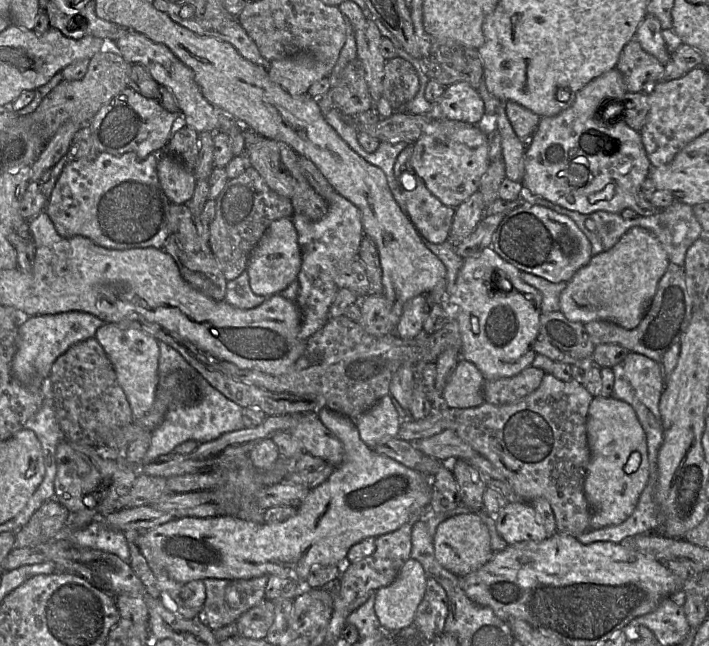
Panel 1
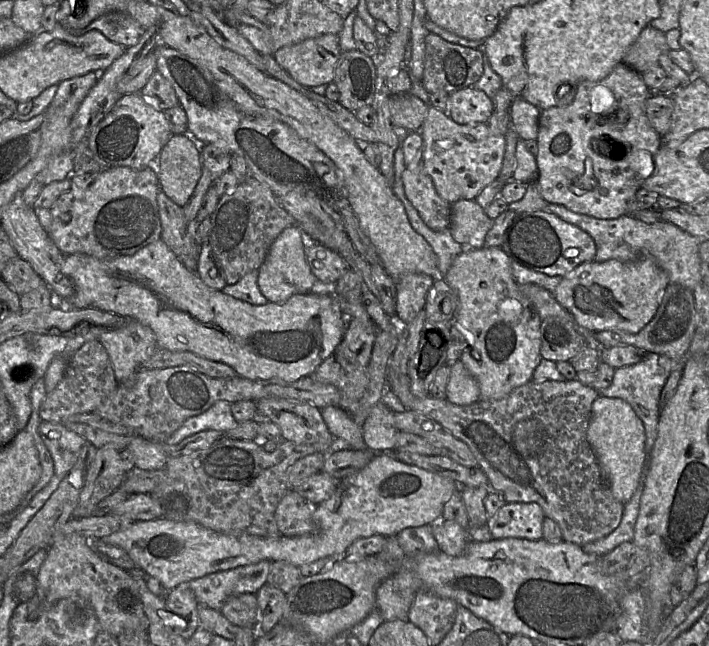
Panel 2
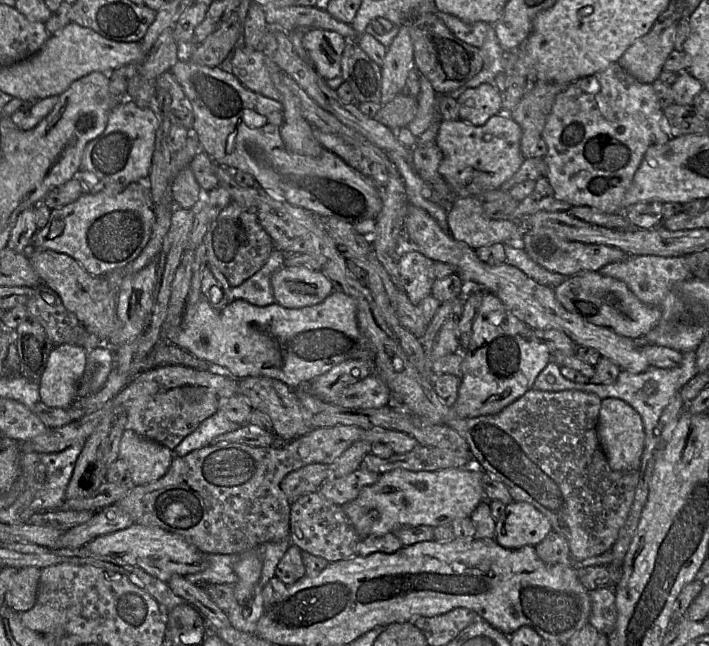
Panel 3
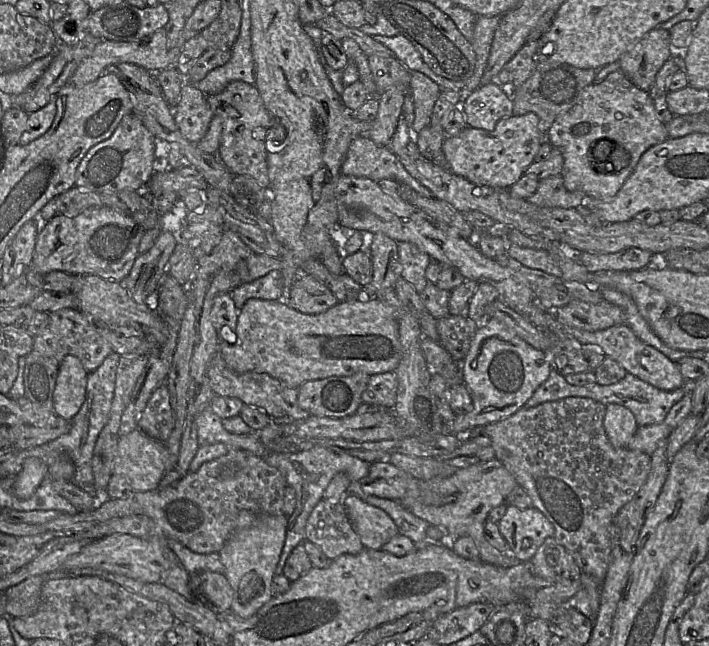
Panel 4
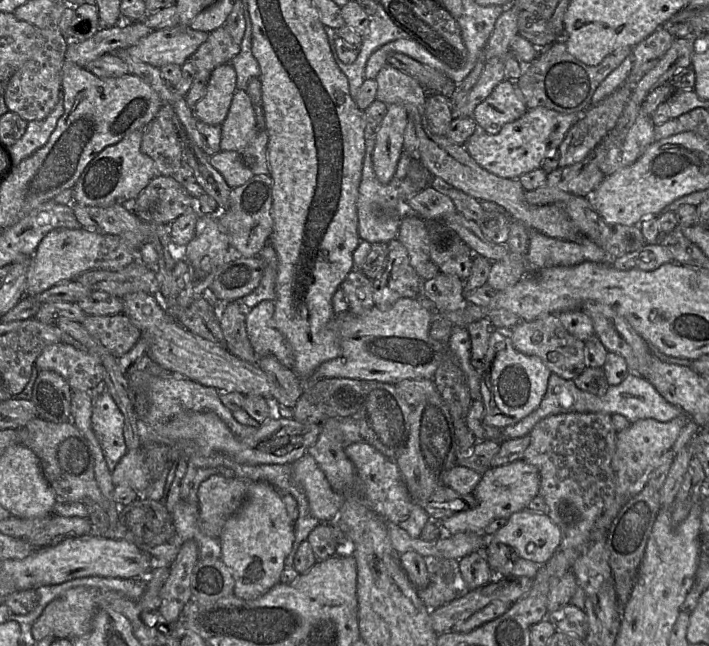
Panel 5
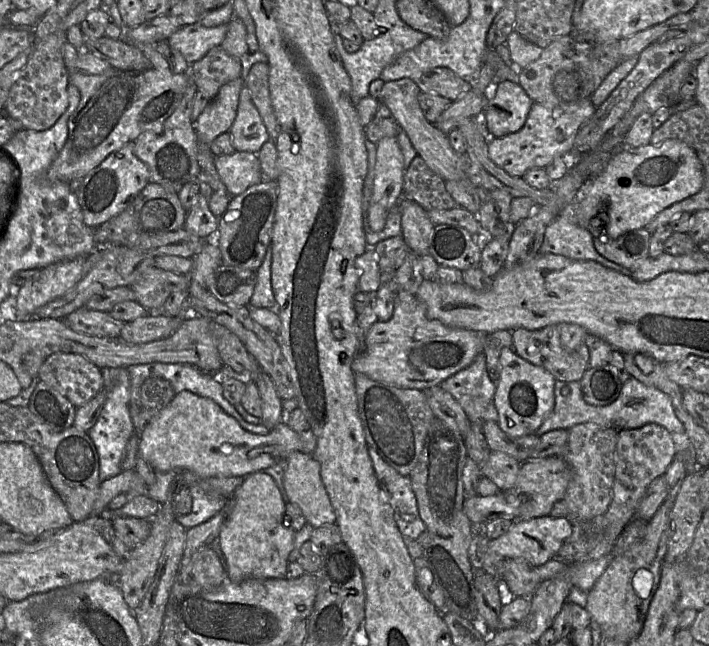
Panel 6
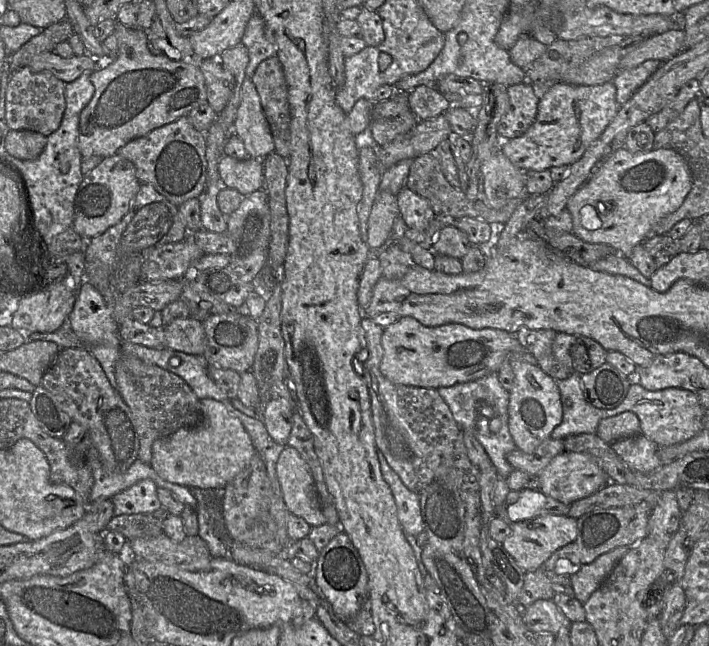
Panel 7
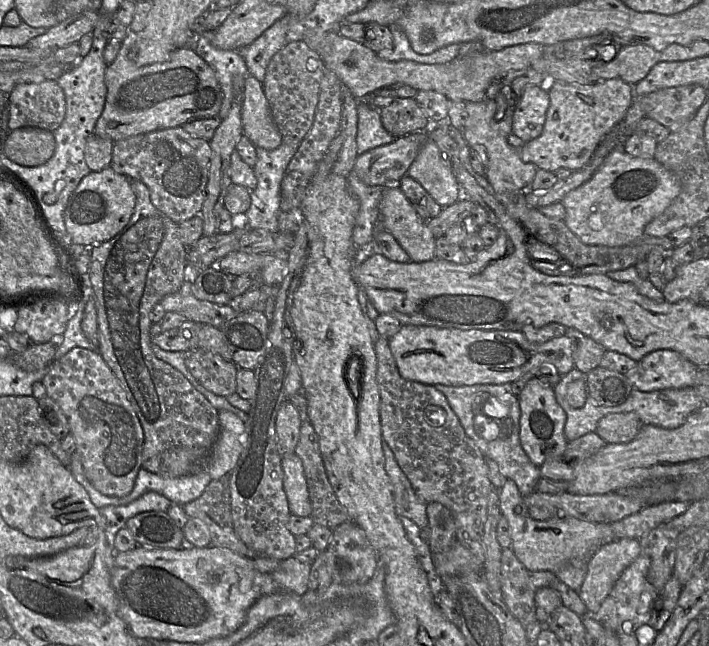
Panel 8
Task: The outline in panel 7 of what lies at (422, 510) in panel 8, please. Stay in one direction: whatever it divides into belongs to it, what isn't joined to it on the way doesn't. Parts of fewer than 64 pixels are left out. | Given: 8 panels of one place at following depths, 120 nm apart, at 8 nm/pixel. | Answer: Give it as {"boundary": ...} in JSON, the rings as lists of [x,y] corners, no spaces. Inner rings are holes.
{"boundary":[[[379,450],[377,451],[377,457],[381,474],[391,489],[397,509],[397,517],[403,531],[406,534],[417,536],[424,531],[419,494],[410,490],[403,483]]]}

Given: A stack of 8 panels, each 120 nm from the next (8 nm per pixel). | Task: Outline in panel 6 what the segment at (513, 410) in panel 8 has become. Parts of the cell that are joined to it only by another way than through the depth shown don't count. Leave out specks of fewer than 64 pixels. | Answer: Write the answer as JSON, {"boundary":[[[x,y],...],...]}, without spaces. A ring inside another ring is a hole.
{"boundary":[[[483,353],[478,354],[469,366],[443,381],[440,386],[459,403],[471,424],[498,421],[494,404],[496,386],[487,372]]]}

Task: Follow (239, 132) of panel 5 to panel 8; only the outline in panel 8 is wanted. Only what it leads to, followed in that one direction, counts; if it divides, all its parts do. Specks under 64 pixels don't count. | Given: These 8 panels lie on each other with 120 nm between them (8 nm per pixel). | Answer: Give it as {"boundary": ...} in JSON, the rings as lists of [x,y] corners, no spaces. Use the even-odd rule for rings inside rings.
{"boundary":[[[250,75],[242,91],[241,119],[243,134],[256,147],[274,150],[281,145],[282,135],[273,120],[262,84]]]}

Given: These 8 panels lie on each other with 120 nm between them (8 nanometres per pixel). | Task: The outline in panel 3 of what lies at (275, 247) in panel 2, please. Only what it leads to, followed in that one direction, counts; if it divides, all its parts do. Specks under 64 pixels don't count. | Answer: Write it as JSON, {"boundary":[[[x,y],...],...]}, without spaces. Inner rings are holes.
{"boundary":[[[307,266],[279,268],[271,278],[275,302],[285,308],[303,308],[322,302],[333,291],[332,282]]]}

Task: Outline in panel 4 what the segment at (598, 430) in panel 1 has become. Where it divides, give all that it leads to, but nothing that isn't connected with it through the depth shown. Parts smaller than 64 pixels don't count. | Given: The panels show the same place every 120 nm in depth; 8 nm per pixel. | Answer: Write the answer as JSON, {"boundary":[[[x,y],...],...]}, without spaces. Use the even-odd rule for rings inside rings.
{"boundary":[[[613,403],[606,405],[603,425],[615,448],[626,448],[638,429],[633,413],[626,407]]]}

